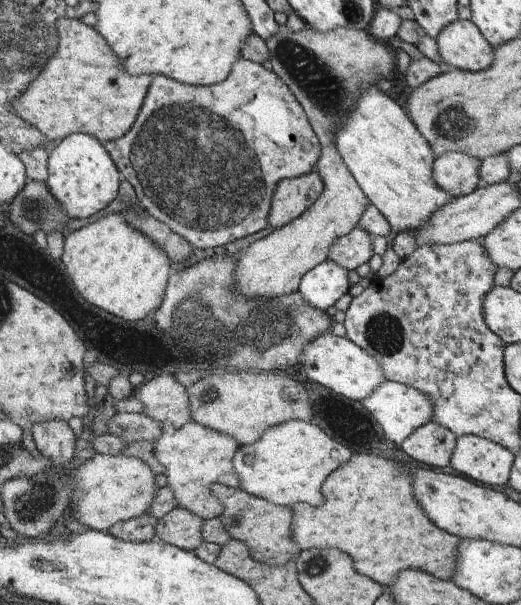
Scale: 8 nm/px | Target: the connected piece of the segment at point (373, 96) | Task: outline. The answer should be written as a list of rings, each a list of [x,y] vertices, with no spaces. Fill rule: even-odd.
[[[375,85],[362,91],[362,95],[358,98],[356,106],[351,112],[349,112],[349,116],[350,117],[347,119],[347,122],[344,125],[341,125],[340,129],[336,132],[335,142],[341,158],[345,161],[349,170],[353,173],[357,184],[359,184],[361,190],[365,193],[365,196],[367,196],[371,204],[374,204],[379,209],[379,212],[384,214],[384,217],[389,221],[389,224],[393,226],[393,230],[397,230],[397,232],[412,232],[413,229],[420,229],[421,227],[424,228],[424,224],[439,209],[441,209],[442,206],[445,206],[448,202],[452,201],[452,198],[455,198],[448,192],[445,192],[445,190],[443,190],[433,178],[433,167],[436,157],[434,156],[434,150],[431,148],[429,141],[425,138],[425,136],[423,136],[422,132],[419,132],[419,129],[409,118],[407,112],[405,112],[403,108],[395,102],[395,100],[377,89]]]

